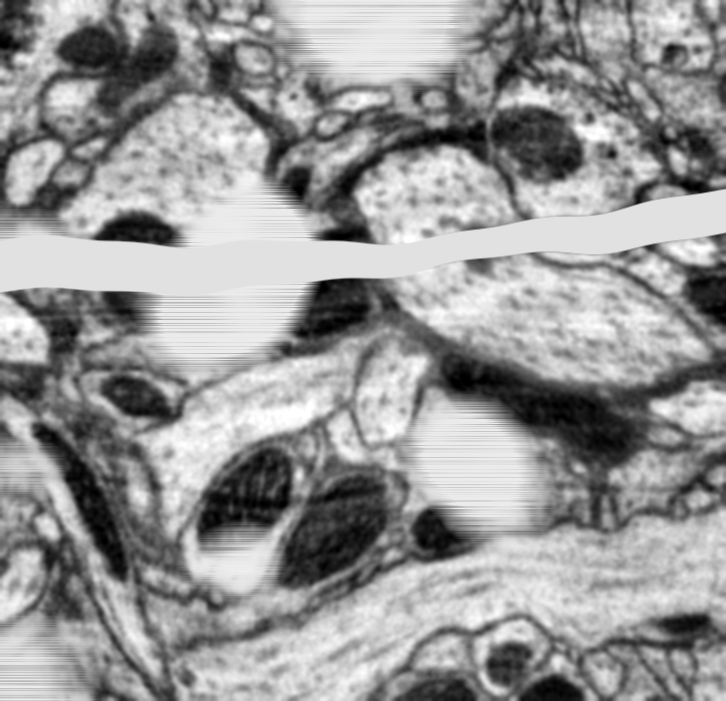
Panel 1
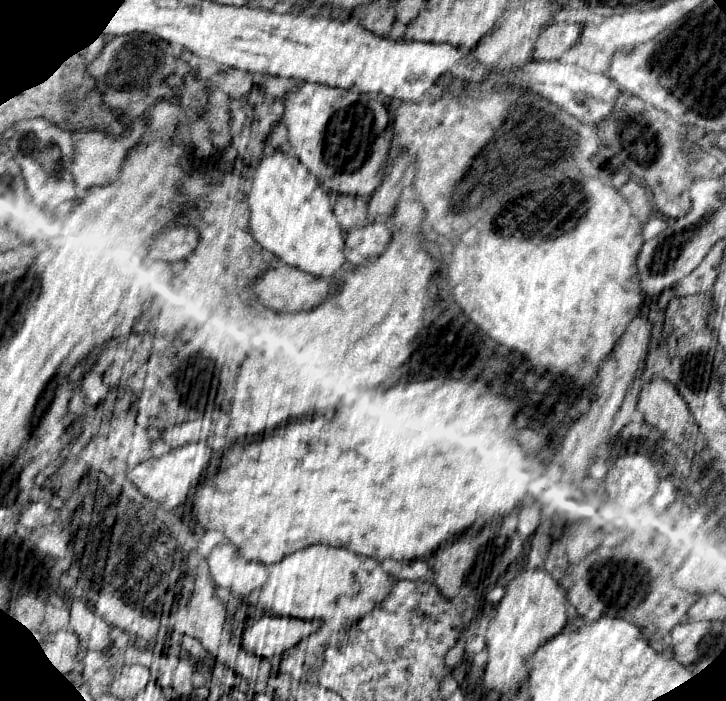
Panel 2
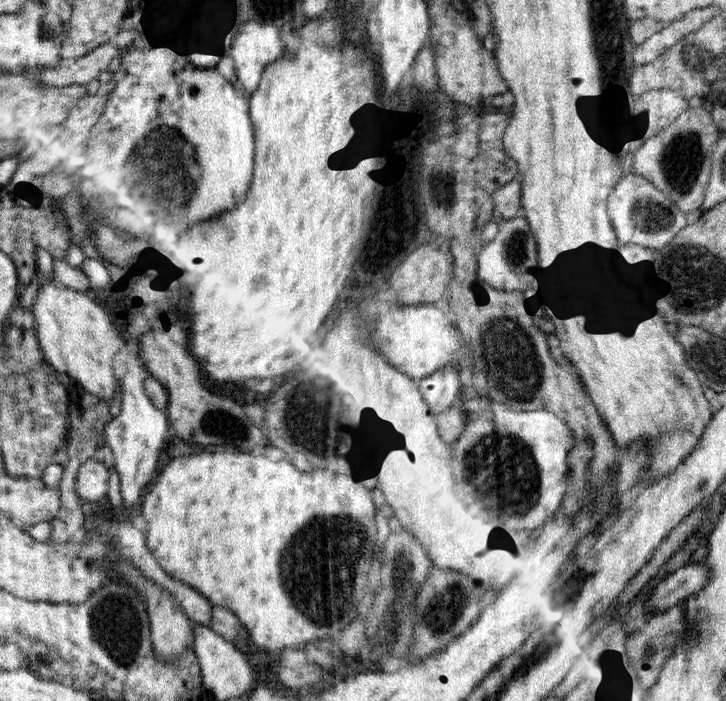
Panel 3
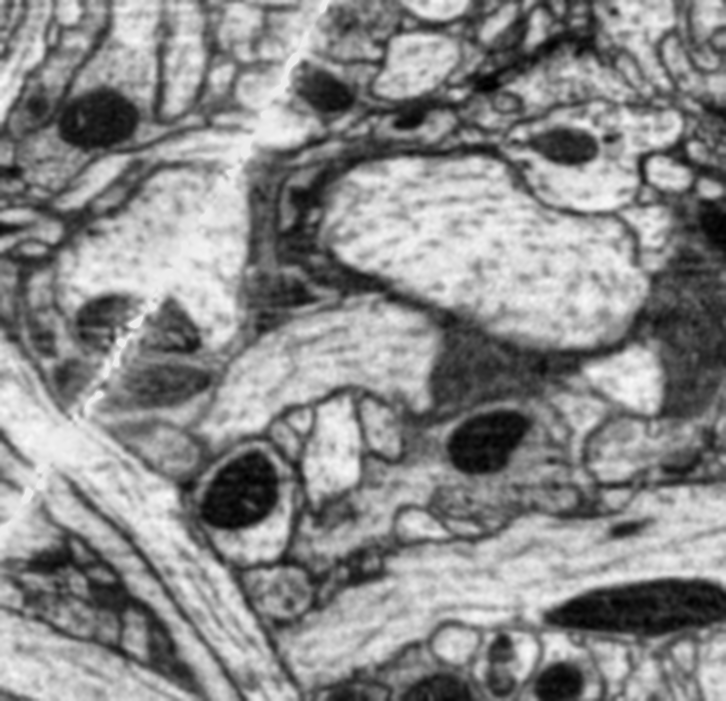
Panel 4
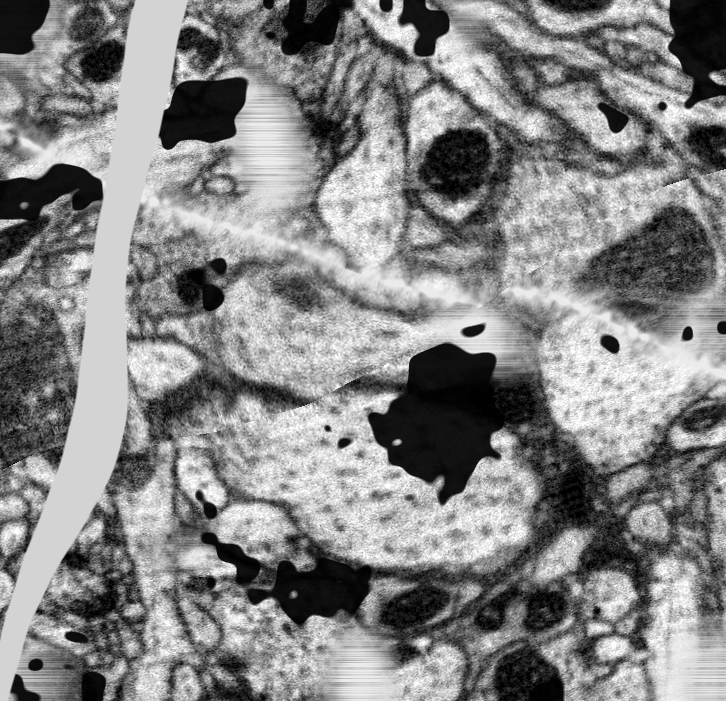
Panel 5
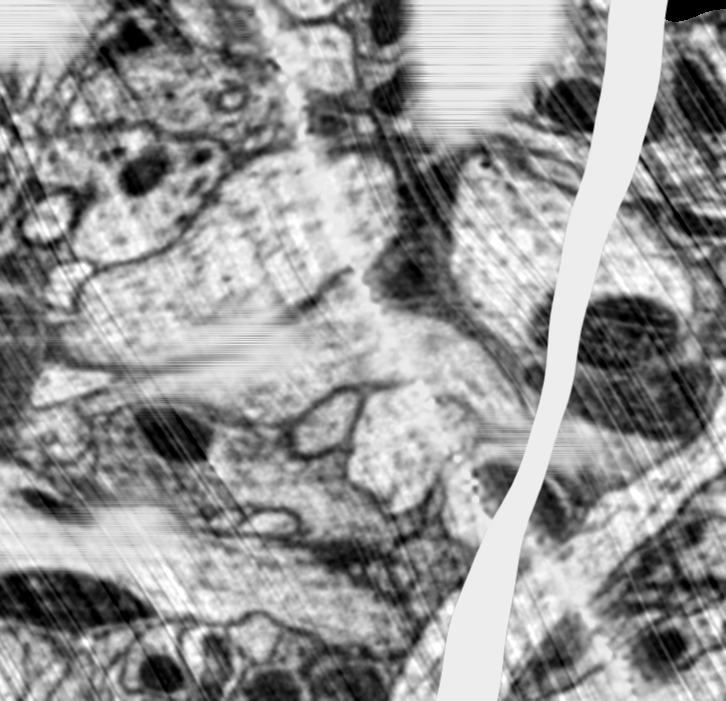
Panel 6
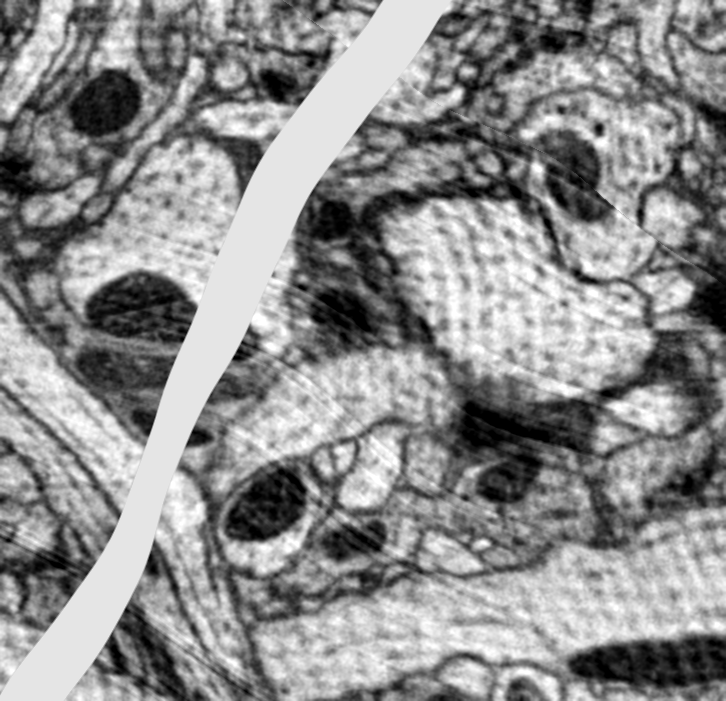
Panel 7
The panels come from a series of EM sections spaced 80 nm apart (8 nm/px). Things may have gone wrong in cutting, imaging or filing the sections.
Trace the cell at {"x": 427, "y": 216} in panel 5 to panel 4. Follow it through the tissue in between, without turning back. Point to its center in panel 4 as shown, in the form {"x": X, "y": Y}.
{"x": 288, "y": 442}

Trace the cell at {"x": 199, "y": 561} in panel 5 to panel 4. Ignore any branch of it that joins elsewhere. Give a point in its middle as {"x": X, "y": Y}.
{"x": 670, "y": 176}

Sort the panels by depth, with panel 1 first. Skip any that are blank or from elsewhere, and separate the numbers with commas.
1, 3, 7, 4, 6, 2, 5

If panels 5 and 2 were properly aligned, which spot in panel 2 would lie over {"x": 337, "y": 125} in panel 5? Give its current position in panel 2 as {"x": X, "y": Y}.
{"x": 223, "y": 152}

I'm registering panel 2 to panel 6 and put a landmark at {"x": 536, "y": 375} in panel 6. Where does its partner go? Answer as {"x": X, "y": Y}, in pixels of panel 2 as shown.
{"x": 460, "y": 212}

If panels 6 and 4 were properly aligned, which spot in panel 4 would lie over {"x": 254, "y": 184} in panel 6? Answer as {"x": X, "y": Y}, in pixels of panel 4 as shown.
{"x": 476, "y": 174}

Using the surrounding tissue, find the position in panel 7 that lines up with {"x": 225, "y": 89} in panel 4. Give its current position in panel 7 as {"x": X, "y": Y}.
{"x": 204, "y": 72}

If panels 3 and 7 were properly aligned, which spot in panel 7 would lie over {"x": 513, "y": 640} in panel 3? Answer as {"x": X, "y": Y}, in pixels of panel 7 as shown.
{"x": 108, "y": 473}

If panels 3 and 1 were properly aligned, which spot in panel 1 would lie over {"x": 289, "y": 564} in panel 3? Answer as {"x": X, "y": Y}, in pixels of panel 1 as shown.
{"x": 144, "y": 237}

